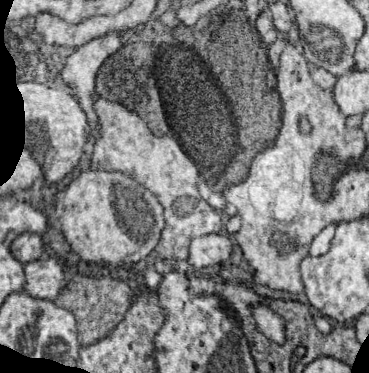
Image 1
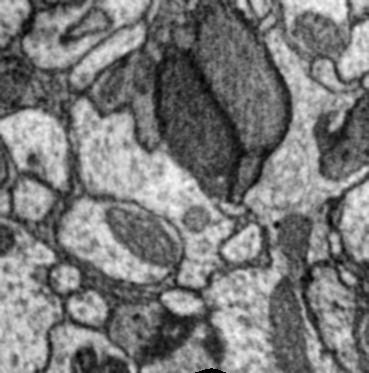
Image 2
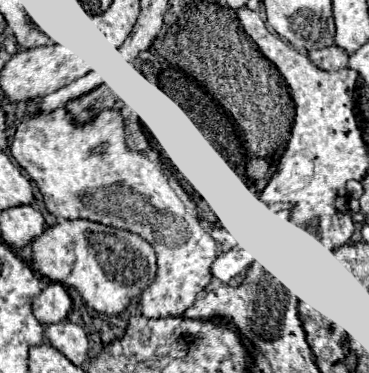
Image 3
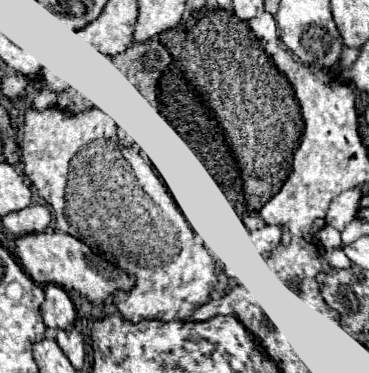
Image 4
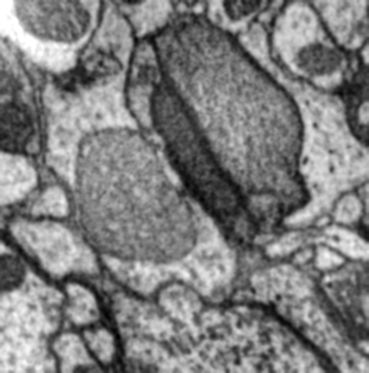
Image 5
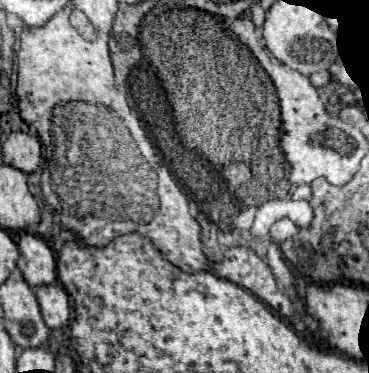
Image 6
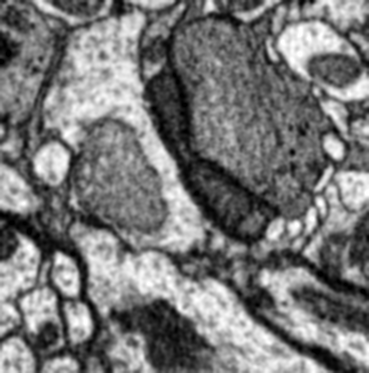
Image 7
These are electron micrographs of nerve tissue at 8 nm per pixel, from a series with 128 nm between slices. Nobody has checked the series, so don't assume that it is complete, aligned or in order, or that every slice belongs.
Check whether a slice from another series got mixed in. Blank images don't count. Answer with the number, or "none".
none

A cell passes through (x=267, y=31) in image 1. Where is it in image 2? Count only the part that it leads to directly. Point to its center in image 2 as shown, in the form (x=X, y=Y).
(x=243, y=7)

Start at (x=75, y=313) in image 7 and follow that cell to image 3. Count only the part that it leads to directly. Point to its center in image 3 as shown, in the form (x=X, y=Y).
(x=71, y=340)

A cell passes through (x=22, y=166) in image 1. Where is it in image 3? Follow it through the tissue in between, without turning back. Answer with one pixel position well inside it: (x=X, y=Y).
(x=20, y=227)

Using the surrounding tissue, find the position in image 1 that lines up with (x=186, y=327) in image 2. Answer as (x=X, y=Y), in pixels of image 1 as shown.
(x=136, y=312)

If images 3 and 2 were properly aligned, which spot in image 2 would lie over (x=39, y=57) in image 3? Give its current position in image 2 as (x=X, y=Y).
(x=63, y=14)

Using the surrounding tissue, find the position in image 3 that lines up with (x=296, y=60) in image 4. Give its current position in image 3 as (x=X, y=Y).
(x=293, y=45)

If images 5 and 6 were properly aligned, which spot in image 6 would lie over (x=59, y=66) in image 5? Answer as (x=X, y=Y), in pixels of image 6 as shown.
(x=31, y=27)

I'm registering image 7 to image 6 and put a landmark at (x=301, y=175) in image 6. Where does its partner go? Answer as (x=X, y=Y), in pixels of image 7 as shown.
(x=319, y=193)

